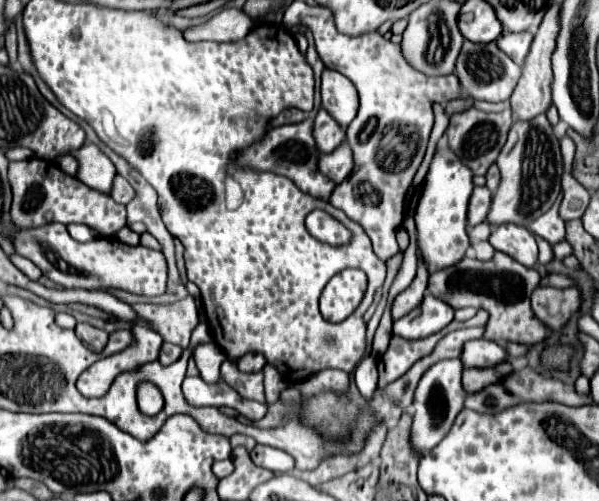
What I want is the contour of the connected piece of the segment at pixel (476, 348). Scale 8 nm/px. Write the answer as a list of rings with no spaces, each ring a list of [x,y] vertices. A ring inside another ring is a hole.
[[[479,338],[479,340],[467,342],[463,346],[463,352],[459,358],[463,358],[463,364],[467,368],[491,368],[491,366],[497,366],[499,362],[503,362],[507,358],[507,354],[505,354],[503,346],[499,346],[491,340]]]

